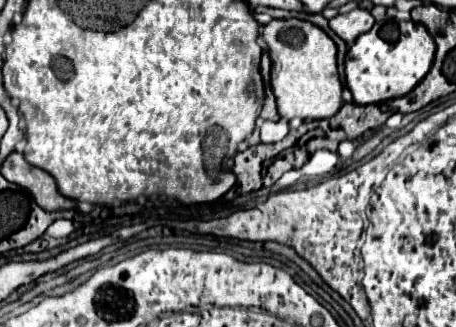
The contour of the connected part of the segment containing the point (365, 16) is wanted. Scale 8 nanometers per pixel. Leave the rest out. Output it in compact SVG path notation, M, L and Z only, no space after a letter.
M360 6L354 8L354 10L350 10L350 12L346 12L346 14L338 14L338 16L334 16L334 18L330 20L330 28L332 28L348 46L352 46L354 40L356 40L360 34L368 32L368 30L372 28L372 24L374 24L374 16L370 14L370 10L360 8Z

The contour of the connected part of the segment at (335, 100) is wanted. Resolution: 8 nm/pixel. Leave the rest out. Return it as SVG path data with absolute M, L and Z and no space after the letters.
M288 18L272 20L264 26L262 38L268 44L272 56L272 90L278 104L278 114L286 120L322 120L332 118L342 108L342 82L336 62L336 44L334 40L316 24L308 20Z

